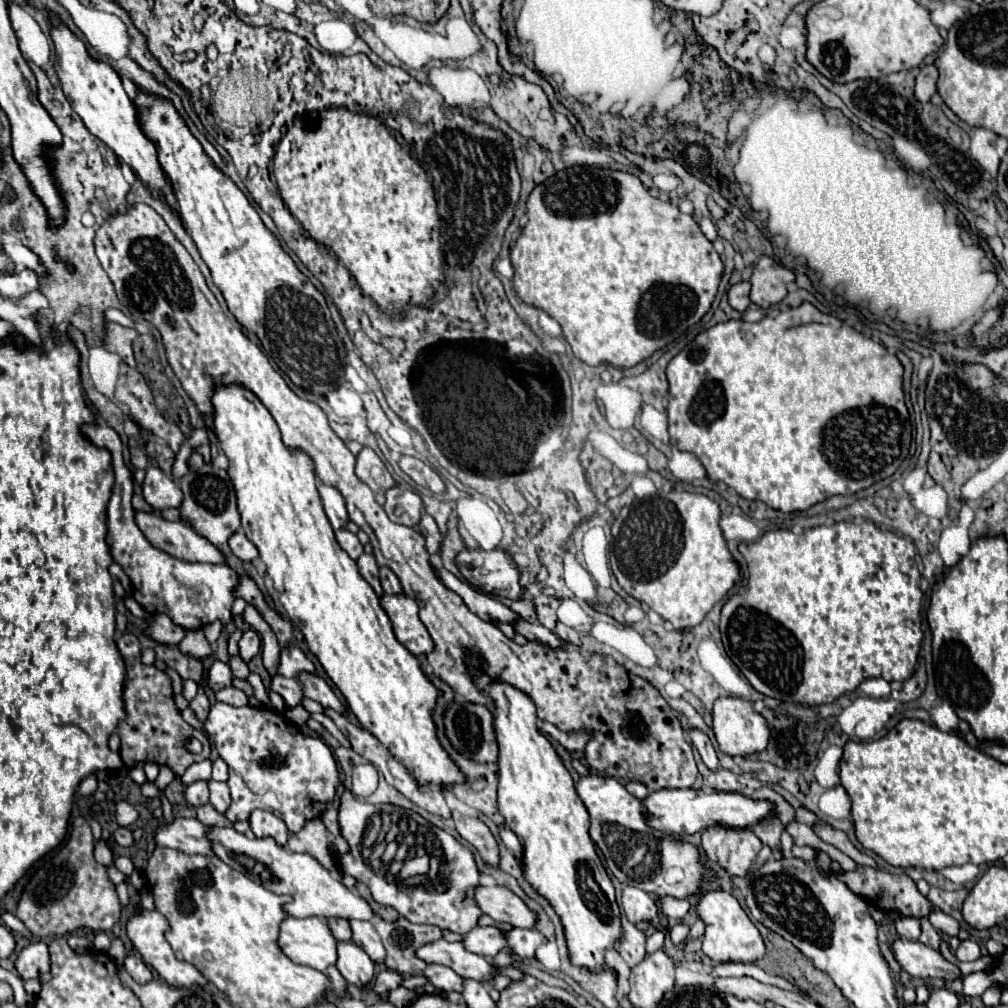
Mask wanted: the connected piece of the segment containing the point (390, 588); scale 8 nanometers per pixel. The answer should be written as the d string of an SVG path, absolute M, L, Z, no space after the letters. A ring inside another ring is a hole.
M382 566L382 568L380 568L380 582L382 582L382 588L384 588L384 592L386 592L386 594L402 592L400 582L398 582L398 578L396 578L396 574L394 574L390 568L386 568L386 566Z

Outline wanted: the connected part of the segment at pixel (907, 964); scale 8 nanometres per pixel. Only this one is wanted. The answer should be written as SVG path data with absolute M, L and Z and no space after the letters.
M896 938L892 942L892 952L902 970L910 976L918 978L946 978L954 980L960 976L960 970L948 962L940 952L928 948L922 942L914 942L908 938Z

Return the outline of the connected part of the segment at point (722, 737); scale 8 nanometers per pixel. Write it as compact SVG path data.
M718 698L714 702L714 710L712 710L712 730L714 736L718 740L718 746L724 754L728 756L752 756L752 754L760 754L766 750L768 746L768 738L770 738L770 730L766 726L766 720L754 712L752 702L742 700L742 698Z

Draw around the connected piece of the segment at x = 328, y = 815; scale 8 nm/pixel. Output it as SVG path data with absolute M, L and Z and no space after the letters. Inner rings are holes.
M328 808L328 810L324 810L324 812L320 814L320 820L322 820L324 826L328 828L328 832L334 834L334 836L340 834L340 828L338 828L338 820L336 820L336 818L338 818L338 816L336 816L336 810L334 810L334 808Z

